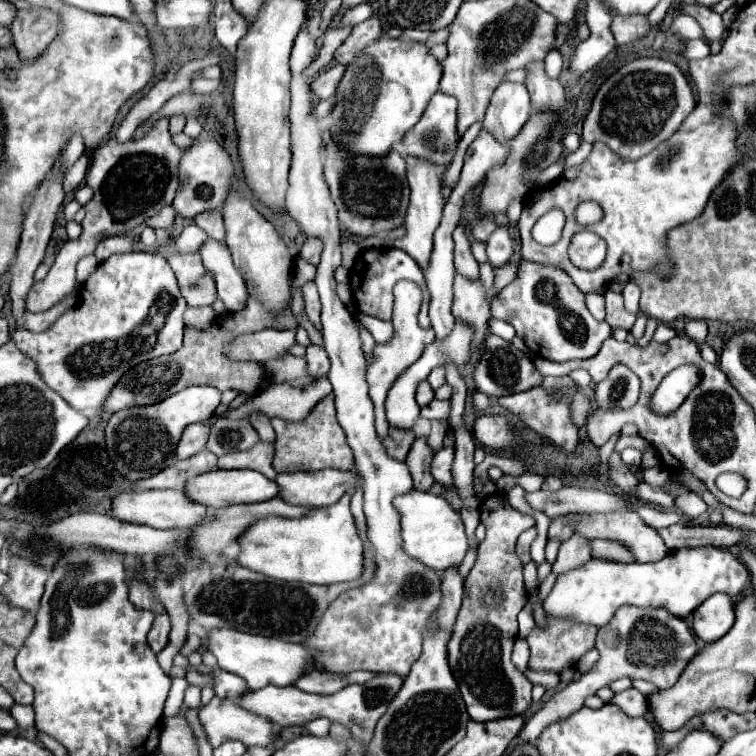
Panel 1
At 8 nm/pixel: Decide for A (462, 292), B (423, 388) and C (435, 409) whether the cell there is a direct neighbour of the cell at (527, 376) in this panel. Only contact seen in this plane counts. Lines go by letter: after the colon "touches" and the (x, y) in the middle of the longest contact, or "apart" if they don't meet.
A: touches (483, 341)
B: apart
C: apart

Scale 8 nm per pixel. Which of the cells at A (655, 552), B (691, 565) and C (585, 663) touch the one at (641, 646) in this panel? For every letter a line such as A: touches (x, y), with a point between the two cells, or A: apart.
A: apart
B: touches (644, 606)
C: touches (596, 662)

